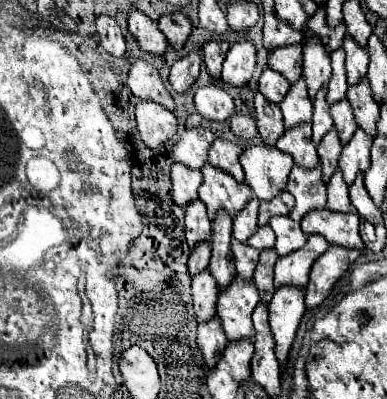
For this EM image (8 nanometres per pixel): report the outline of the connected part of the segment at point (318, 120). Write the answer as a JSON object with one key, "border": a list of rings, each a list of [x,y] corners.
{"border":[[[321,88],[313,100],[313,142],[319,144],[319,140],[333,128],[333,120],[329,114],[329,104],[325,100],[327,88]]]}

